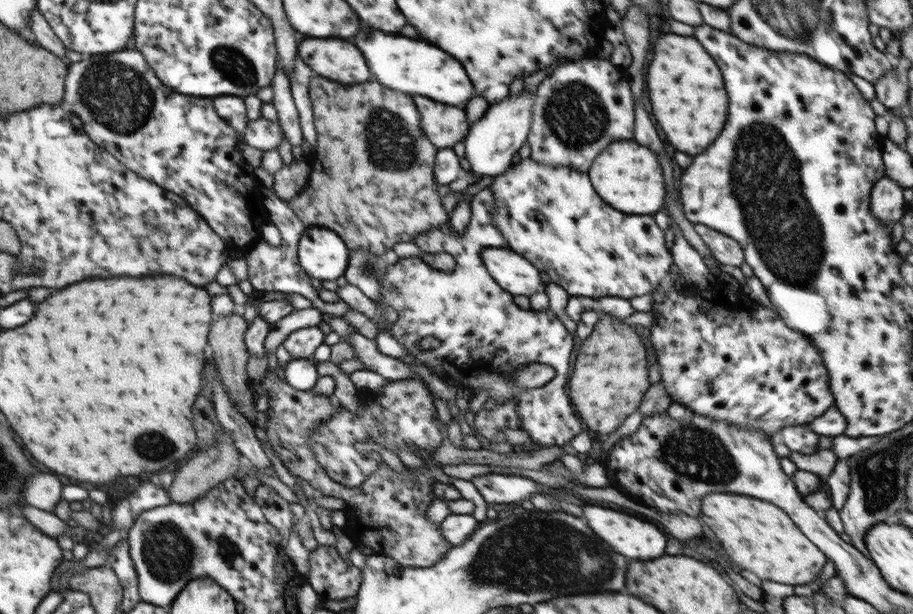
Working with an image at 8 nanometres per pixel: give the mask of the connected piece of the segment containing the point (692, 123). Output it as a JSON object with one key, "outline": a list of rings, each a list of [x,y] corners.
{"outline":[[[666,33],[654,44],[654,56],[648,66],[648,96],[658,126],[666,132],[670,144],[694,157],[708,148],[726,122],[728,96],[722,74],[710,54],[696,37]]]}

